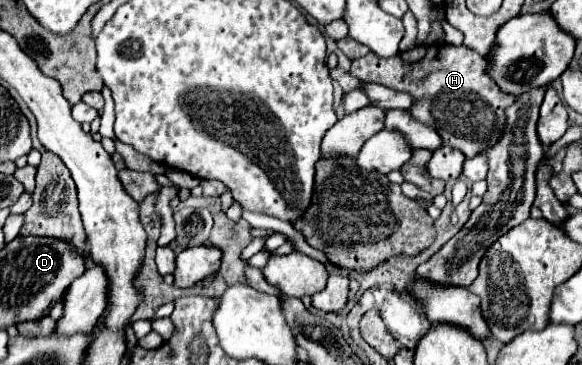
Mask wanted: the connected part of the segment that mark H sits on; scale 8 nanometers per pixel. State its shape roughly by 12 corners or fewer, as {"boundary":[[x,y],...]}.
{"boundary":[[463,45],[369,53],[349,73],[411,93],[409,113],[475,157],[515,99]]}

